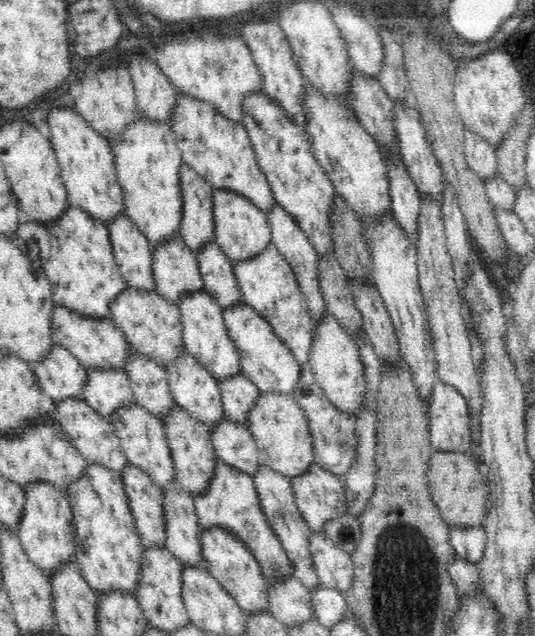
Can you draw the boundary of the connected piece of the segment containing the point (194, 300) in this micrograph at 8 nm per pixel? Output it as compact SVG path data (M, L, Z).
M204 291L188 292L176 305L181 313L182 339L184 339L186 351L219 381L226 380L234 374L240 374L241 354L228 335L223 316L224 309L216 303L216 300Z

